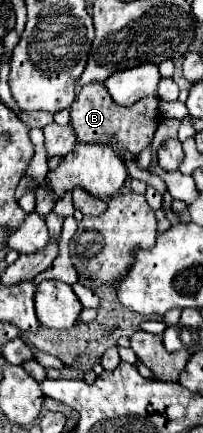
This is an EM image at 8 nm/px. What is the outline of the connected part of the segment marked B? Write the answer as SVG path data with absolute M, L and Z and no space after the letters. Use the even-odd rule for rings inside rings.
M89 83L77 93L77 101L73 101L69 113L71 113L71 127L77 133L77 139L83 143L105 143L111 145L117 153L123 149L129 149L133 155L139 155L141 149L145 149L153 133L159 125L159 109L157 109L157 97L143 97L131 107L121 107L117 105L111 97L109 91L105 89L103 83Z

